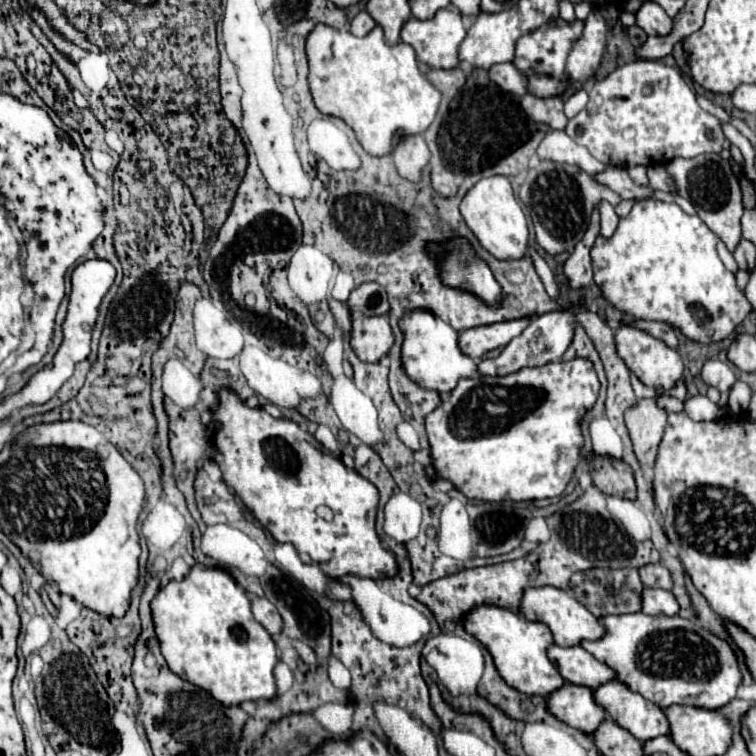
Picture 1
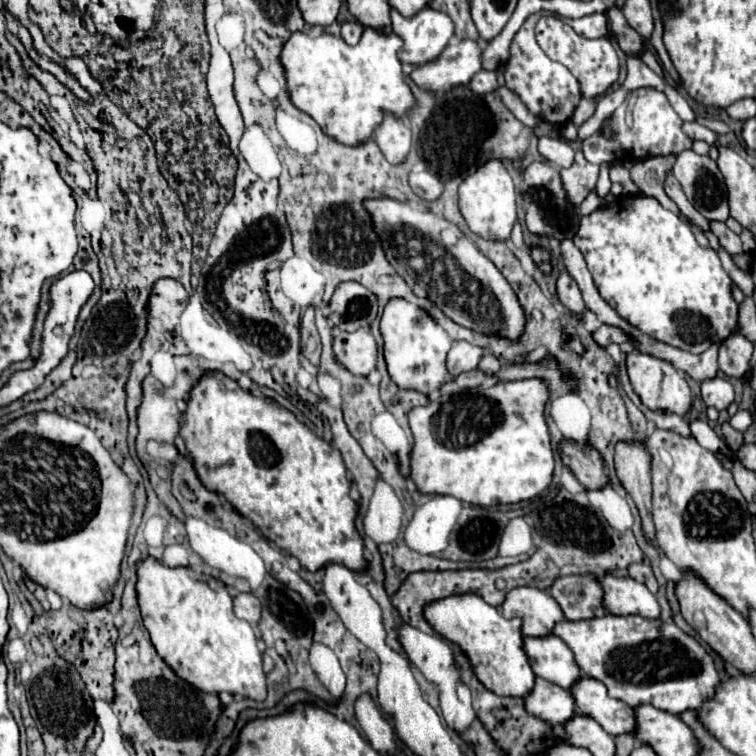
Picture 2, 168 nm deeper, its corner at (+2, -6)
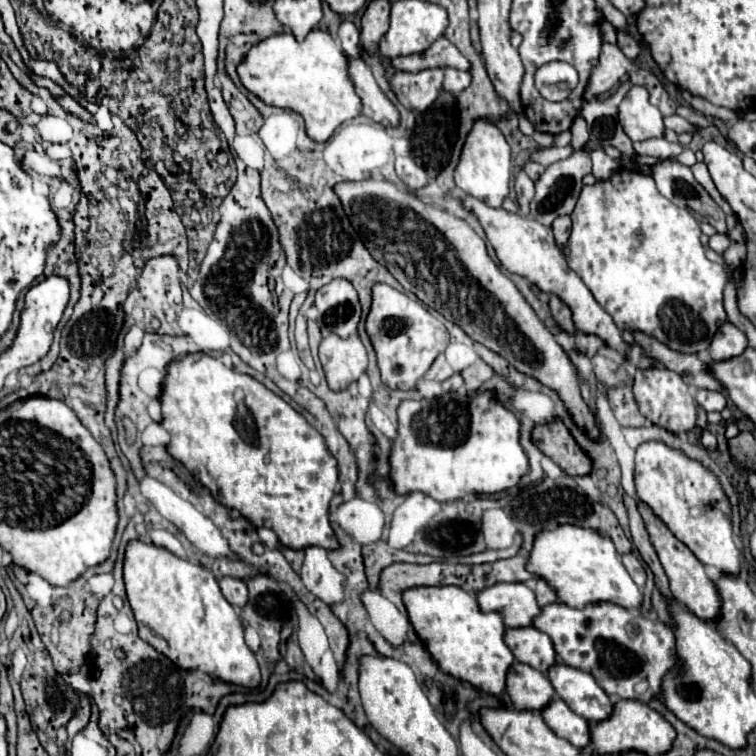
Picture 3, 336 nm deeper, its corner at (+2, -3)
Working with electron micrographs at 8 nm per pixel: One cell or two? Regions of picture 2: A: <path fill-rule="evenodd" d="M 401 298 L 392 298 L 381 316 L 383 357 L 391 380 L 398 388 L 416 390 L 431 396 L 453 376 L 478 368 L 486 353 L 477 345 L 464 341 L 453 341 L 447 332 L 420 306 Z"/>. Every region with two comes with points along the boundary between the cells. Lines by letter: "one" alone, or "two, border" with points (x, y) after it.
A: two, border (454, 341), (445, 356), (445, 366), (452, 377)

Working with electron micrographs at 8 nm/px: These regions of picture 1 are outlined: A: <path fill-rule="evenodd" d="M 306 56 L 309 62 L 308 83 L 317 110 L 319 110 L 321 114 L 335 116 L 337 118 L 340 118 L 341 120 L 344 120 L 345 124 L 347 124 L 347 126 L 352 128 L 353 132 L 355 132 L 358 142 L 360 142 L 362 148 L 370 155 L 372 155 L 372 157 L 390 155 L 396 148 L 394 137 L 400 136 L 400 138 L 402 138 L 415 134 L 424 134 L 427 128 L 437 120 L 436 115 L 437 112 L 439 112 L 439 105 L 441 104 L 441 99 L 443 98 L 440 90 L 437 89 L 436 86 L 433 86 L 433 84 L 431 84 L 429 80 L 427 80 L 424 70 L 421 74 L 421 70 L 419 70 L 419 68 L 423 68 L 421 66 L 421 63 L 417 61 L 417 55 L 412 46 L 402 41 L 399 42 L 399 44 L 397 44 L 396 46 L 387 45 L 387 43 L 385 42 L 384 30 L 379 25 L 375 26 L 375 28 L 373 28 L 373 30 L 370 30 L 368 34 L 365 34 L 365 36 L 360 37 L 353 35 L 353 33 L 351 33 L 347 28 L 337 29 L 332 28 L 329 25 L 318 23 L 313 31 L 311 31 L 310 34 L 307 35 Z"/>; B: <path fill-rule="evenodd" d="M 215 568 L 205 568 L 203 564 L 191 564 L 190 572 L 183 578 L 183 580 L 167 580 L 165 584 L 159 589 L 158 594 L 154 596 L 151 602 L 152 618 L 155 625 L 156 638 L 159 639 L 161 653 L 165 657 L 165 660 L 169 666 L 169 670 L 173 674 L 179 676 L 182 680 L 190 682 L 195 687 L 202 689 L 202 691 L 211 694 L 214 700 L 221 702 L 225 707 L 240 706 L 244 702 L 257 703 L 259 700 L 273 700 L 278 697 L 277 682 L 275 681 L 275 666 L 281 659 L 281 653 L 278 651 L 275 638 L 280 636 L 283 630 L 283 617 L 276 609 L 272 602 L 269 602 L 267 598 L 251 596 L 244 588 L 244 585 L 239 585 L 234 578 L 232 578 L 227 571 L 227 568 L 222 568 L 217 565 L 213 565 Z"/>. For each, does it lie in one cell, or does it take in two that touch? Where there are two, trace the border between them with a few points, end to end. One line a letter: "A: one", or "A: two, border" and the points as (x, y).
A: one
B: two, border (251, 596), (250, 607), (254, 619), (274, 638)

